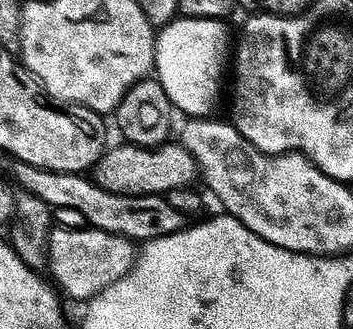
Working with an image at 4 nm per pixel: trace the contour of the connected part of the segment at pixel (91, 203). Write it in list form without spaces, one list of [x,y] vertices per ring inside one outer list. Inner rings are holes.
[[[17,163],[16,180],[23,191],[41,199],[53,210],[78,210],[82,214],[85,225],[97,228],[103,232],[110,232],[125,236],[133,242],[147,242],[166,238],[184,231],[186,218],[170,206],[164,196],[119,196],[107,192],[96,183],[95,179],[75,172],[51,172],[38,170],[29,164]]]

